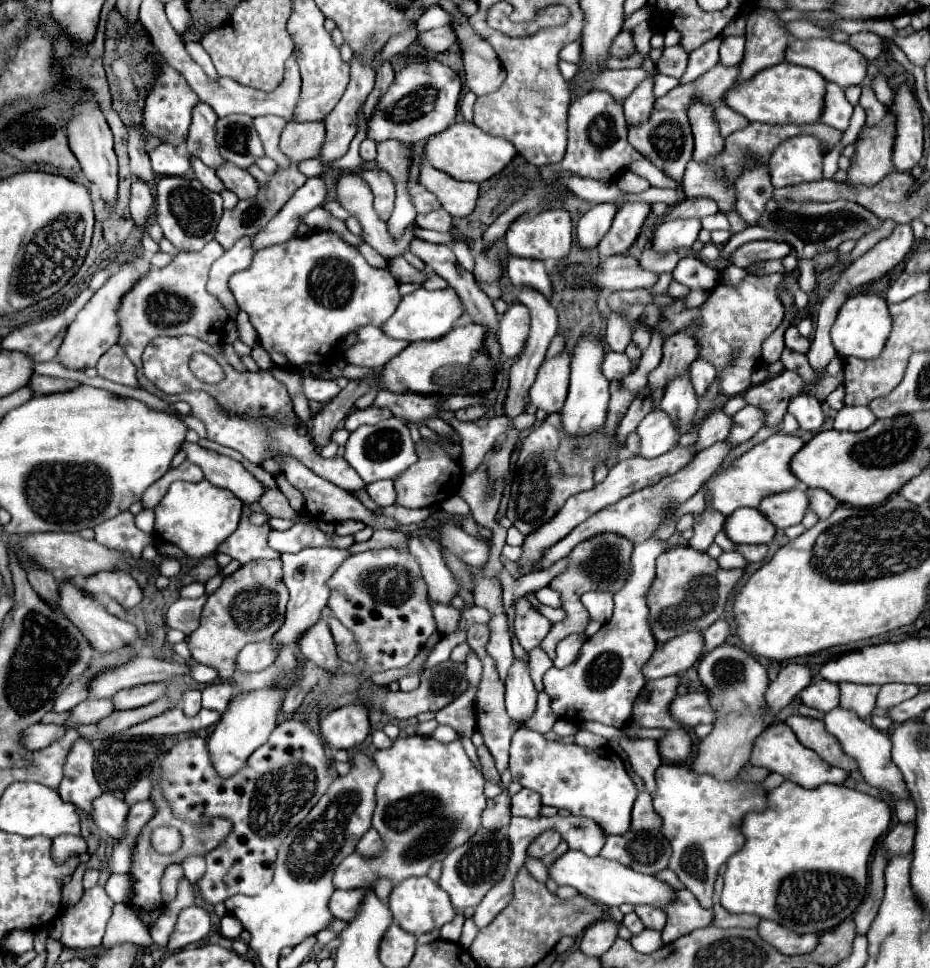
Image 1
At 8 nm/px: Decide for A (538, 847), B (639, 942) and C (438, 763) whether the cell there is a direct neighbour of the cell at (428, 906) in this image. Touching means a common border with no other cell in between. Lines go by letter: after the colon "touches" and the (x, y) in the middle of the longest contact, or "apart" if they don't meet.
A: apart
B: apart
C: touches (410, 876)

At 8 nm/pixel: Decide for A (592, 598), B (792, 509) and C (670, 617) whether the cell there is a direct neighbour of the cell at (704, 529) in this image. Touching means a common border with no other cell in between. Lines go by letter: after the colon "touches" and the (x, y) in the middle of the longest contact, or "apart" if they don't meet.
A: apart
B: apart
C: touches (697, 549)

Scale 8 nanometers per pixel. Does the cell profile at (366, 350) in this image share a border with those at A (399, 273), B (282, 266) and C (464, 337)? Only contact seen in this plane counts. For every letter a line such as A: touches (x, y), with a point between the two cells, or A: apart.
A: apart
B: touches (364, 325)
C: touches (395, 356)

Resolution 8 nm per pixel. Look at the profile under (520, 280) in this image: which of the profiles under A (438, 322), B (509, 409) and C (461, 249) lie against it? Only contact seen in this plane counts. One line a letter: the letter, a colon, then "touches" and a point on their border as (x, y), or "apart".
A: apart
B: touches (534, 290)
C: apart

